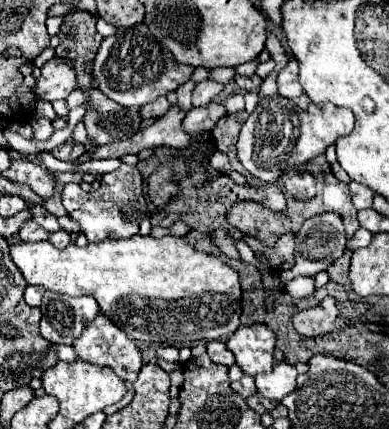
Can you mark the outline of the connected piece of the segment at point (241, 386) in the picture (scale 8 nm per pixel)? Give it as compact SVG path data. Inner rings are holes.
M242 376L238 382L232 382L232 388L242 394L244 398L256 394L256 388L254 388L254 378L252 376Z

